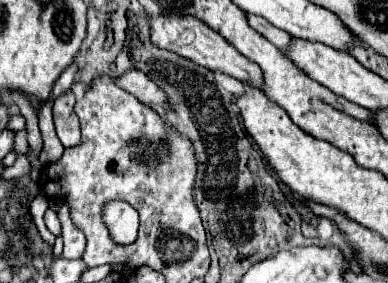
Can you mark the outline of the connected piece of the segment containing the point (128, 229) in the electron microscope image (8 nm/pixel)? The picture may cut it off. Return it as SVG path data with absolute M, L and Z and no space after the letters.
M107 202L103 206L102 219L115 243L128 245L136 240L139 216L127 202Z

